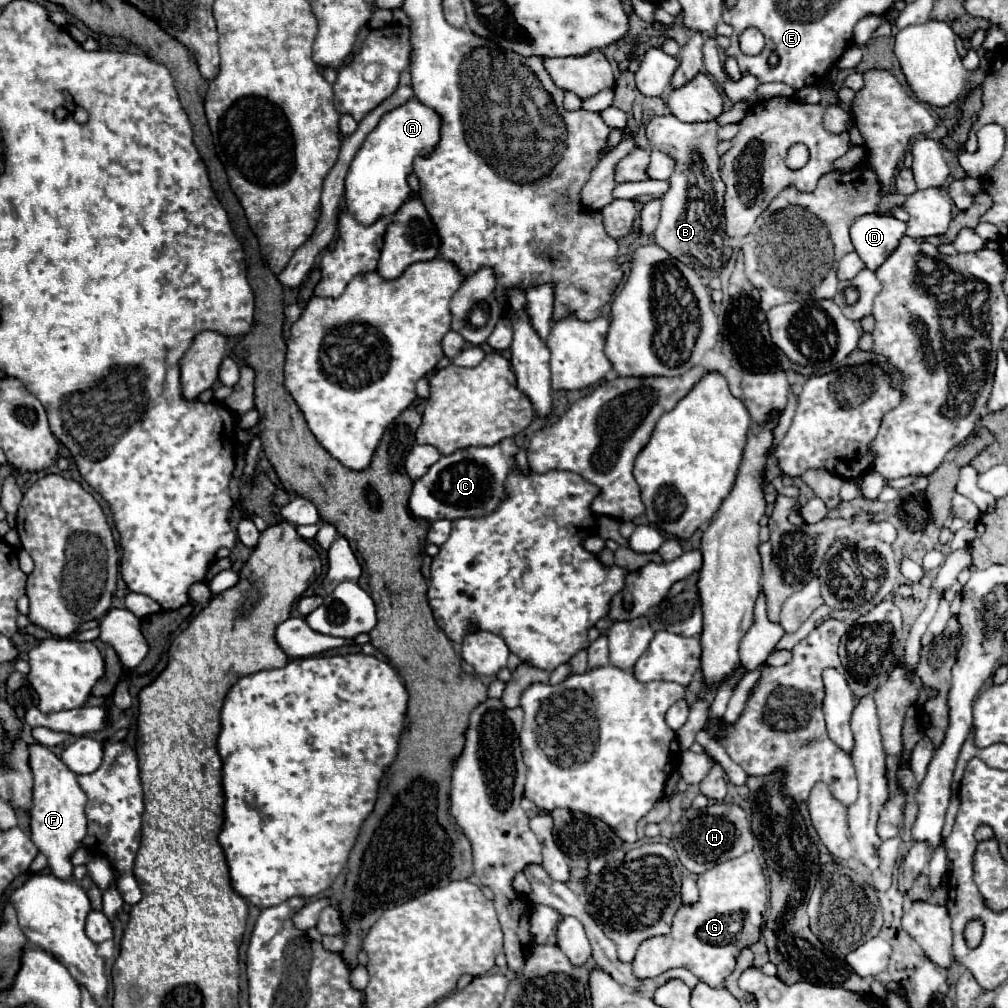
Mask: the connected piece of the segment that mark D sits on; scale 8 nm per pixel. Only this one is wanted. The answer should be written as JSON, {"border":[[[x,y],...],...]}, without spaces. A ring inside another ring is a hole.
{"border":[[[864,214],[850,226],[854,250],[870,270],[878,270],[884,264],[902,236],[906,236],[906,224],[894,216]]]}

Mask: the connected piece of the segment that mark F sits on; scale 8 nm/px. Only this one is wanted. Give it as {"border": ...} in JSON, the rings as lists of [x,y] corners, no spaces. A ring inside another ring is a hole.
{"border":[[[38,742],[30,744],[30,770],[34,774],[34,806],[30,812],[32,840],[42,854],[48,858],[48,866],[54,876],[62,880],[72,878],[70,854],[80,846],[86,836],[86,794],[76,782],[76,774],[48,748]]]}

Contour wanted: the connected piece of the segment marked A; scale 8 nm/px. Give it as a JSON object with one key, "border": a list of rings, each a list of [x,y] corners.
{"border":[[[412,98],[386,112],[378,126],[366,136],[346,174],[346,208],[360,224],[372,224],[380,216],[394,214],[410,196],[406,176],[412,172],[414,156],[430,156],[440,140],[442,118],[438,112]]]}

